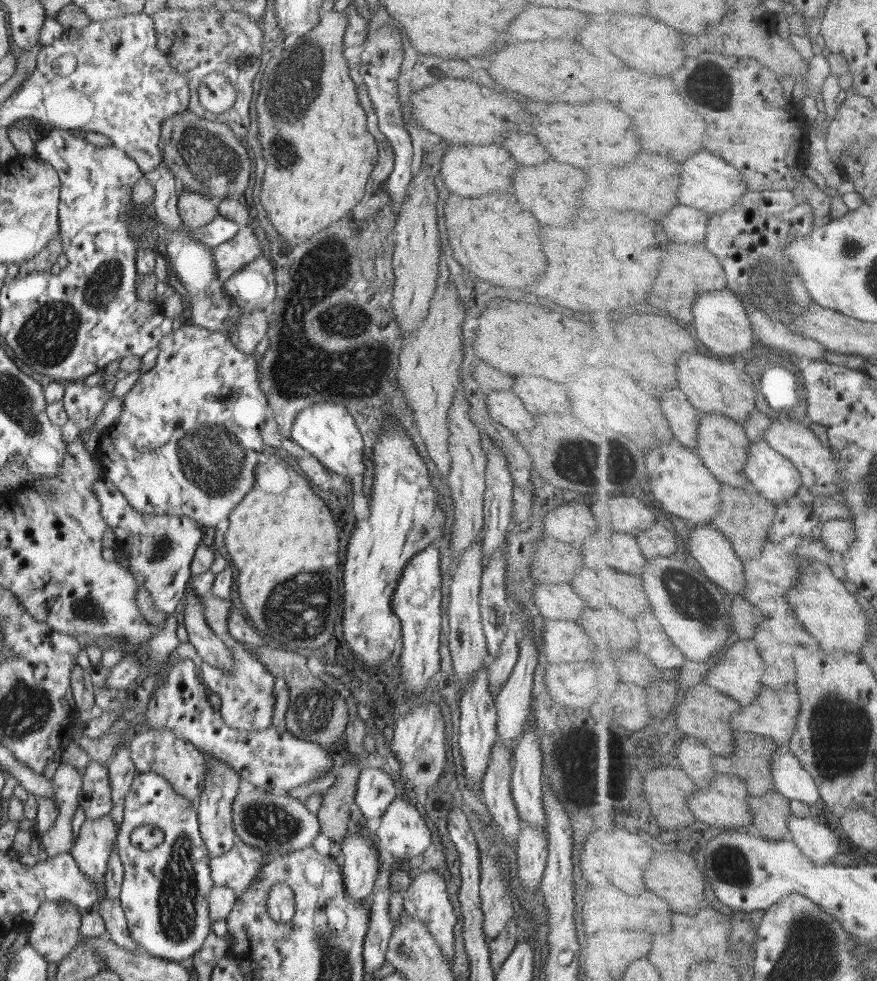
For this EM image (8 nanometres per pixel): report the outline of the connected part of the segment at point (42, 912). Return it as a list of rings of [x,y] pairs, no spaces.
[[[67,900],[44,902],[32,920],[29,944],[46,962],[60,962],[77,945],[85,912]]]

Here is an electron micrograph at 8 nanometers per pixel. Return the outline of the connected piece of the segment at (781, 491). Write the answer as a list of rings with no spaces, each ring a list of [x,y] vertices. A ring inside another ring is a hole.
[[[767,440],[752,442],[746,474],[755,486],[774,502],[796,496],[805,486],[803,471],[788,456],[772,447]]]

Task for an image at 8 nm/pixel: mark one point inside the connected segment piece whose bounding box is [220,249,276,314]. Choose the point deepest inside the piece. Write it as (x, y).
(252, 287)

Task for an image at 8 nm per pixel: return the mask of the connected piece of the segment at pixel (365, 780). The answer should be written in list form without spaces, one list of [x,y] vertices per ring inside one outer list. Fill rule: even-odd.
[[[362,766],[357,782],[355,803],[366,820],[380,818],[398,796],[394,780],[379,768]]]

